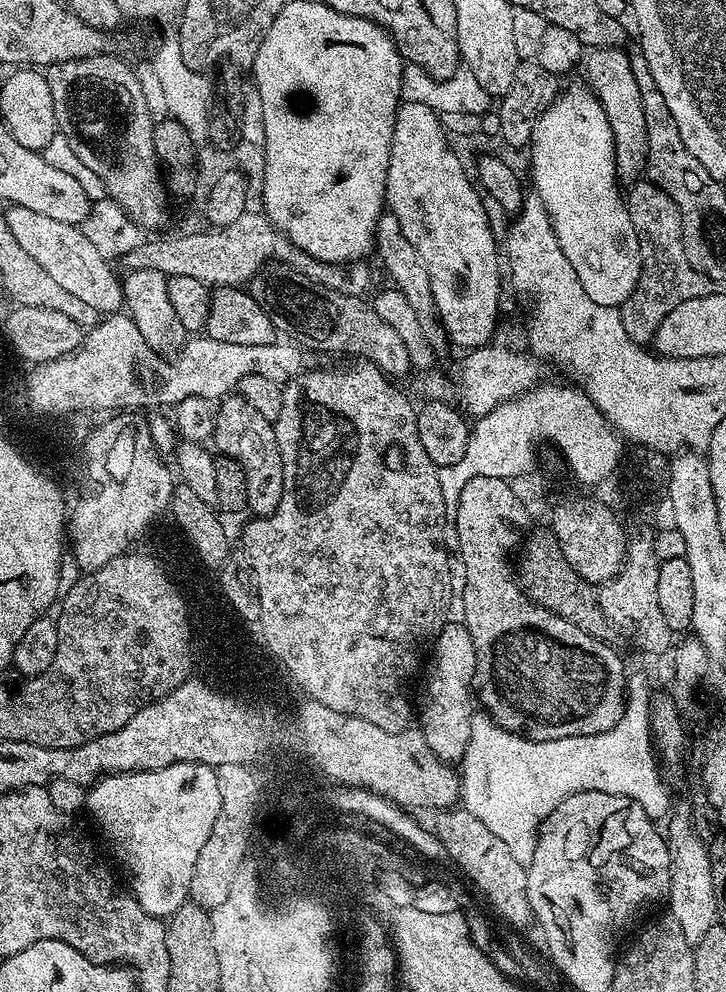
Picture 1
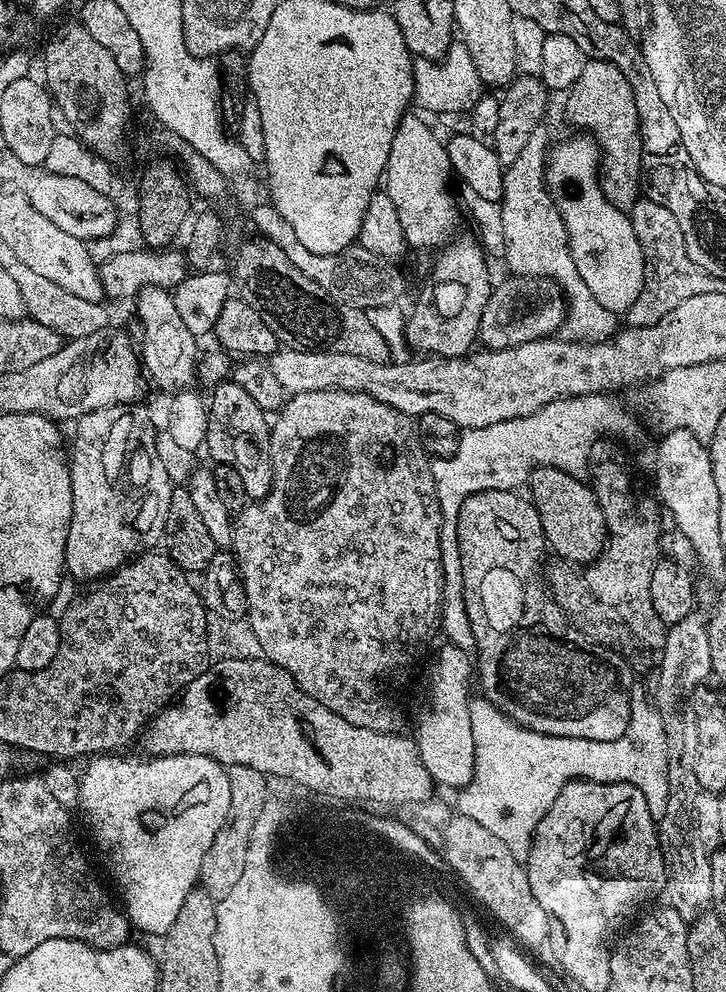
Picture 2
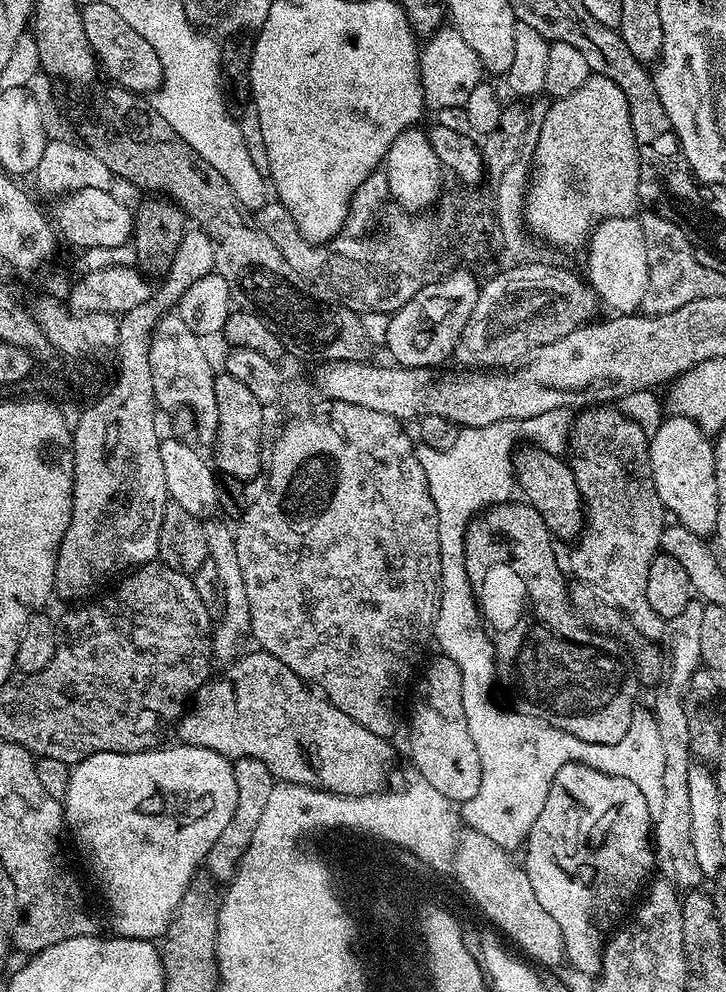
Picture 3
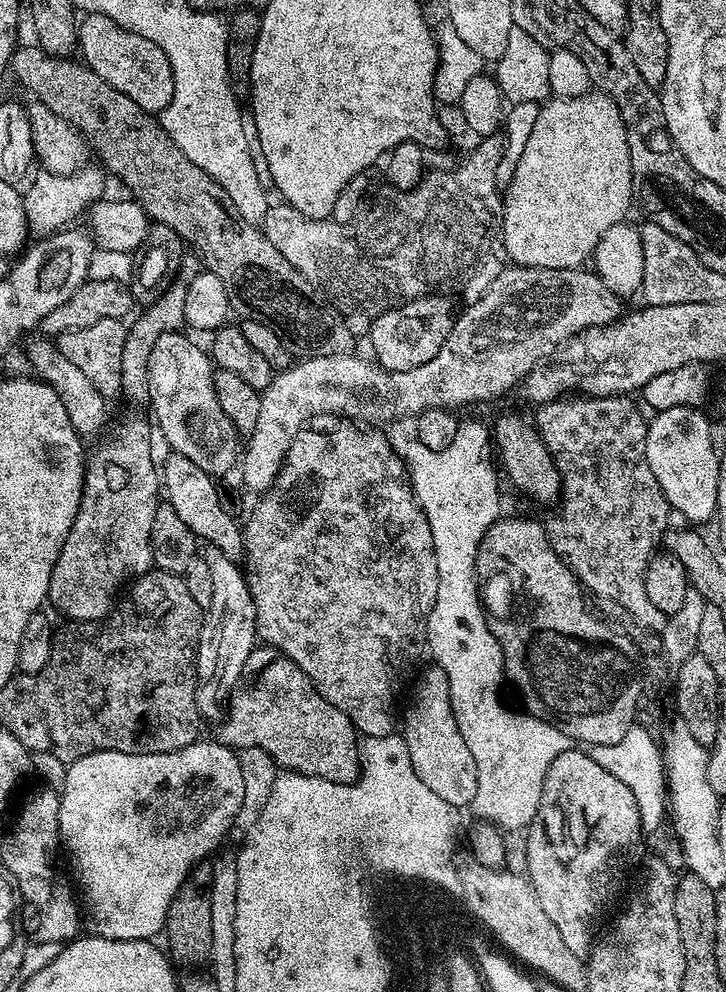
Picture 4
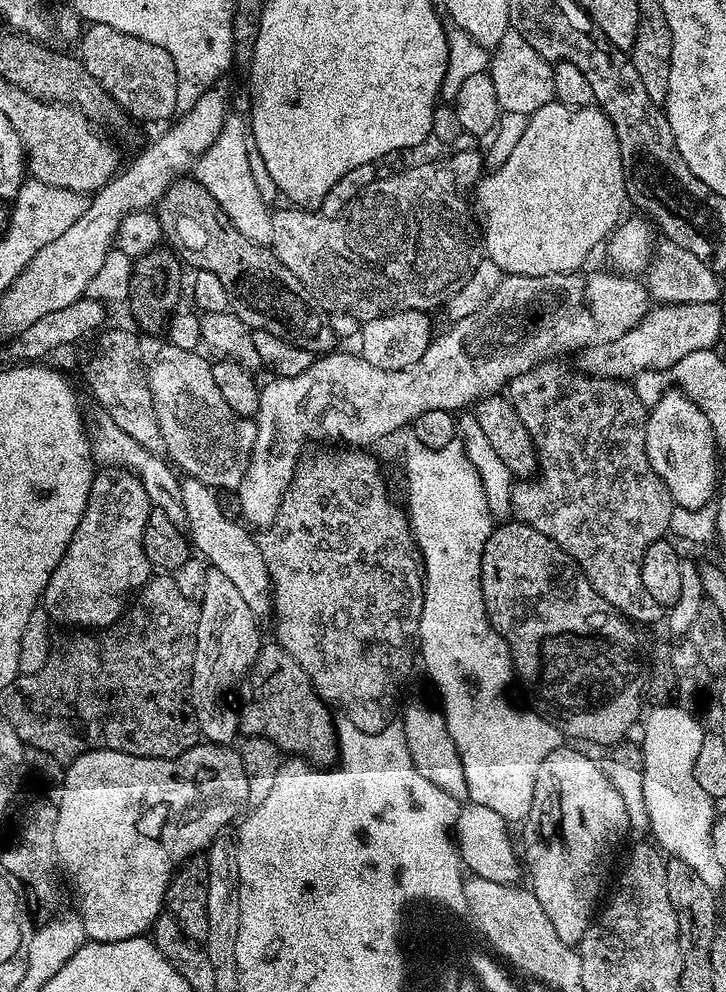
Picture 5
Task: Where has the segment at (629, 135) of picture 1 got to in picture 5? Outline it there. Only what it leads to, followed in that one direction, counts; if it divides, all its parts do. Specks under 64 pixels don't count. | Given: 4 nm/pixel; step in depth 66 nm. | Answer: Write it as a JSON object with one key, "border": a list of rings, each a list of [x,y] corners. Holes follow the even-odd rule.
{"border":[[[553,102],[542,106],[542,110],[532,113],[528,117],[528,125],[526,130],[523,131],[522,138],[519,139],[518,146],[515,147],[514,152],[510,155],[510,158],[506,159],[506,162],[500,168],[493,168],[481,179],[480,183],[476,185],[474,189],[474,208],[478,213],[478,220],[484,223],[484,232],[482,228],[482,248],[486,253],[486,256],[493,259],[498,264],[504,274],[509,276],[541,276],[542,274],[566,274],[567,272],[578,272],[585,267],[584,263],[588,260],[588,255],[595,250],[596,247],[603,245],[607,241],[608,237],[612,235],[612,232],[620,223],[622,217],[625,215],[624,204],[626,208],[626,201],[628,200],[628,191],[624,189],[624,167],[622,166],[622,154],[620,153],[620,147],[618,146],[618,134],[614,132],[614,126],[610,122],[610,118],[607,114],[599,108],[599,106],[589,106],[587,108],[571,108],[569,104],[562,104],[559,102]]]}

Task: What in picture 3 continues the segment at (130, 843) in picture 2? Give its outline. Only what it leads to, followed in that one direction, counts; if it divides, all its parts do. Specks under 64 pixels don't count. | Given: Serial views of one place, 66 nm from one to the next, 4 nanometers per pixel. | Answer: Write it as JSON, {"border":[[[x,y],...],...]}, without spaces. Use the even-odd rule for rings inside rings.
{"border":[[[179,742],[173,744],[173,748],[161,746],[152,749],[151,752],[103,752],[81,760],[72,768],[70,786],[62,802],[67,831],[71,835],[73,832],[80,839],[81,846],[88,851],[92,872],[96,875],[97,882],[104,887],[104,900],[108,903],[109,910],[112,911],[111,931],[115,935],[125,936],[131,940],[156,942],[163,937],[164,932],[170,926],[178,902],[182,902],[182,894],[186,894],[186,886],[195,878],[197,872],[201,871],[214,842],[218,842],[218,837],[222,835],[222,830],[226,830],[230,818],[234,818],[234,810],[238,806],[238,782],[234,778],[233,761],[214,750],[206,750],[202,746]]]}

